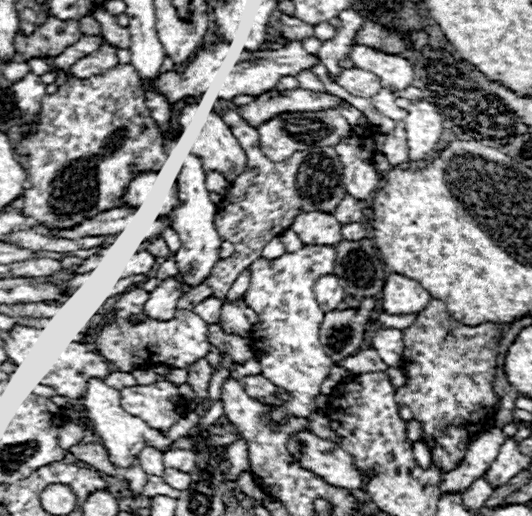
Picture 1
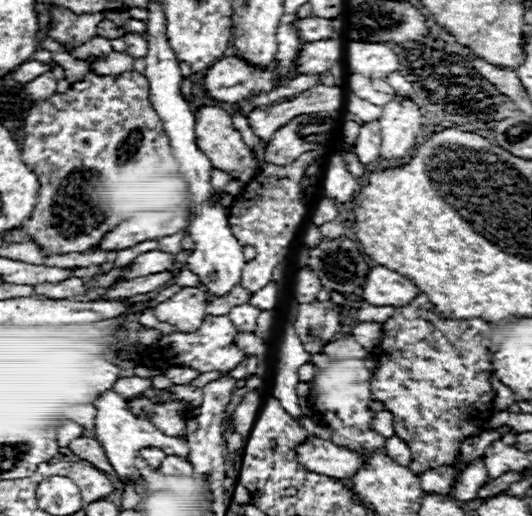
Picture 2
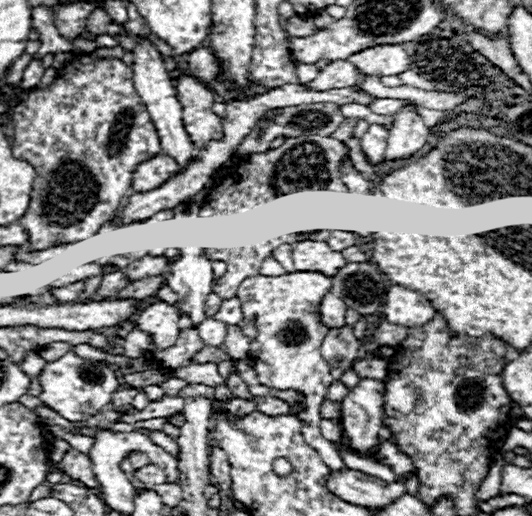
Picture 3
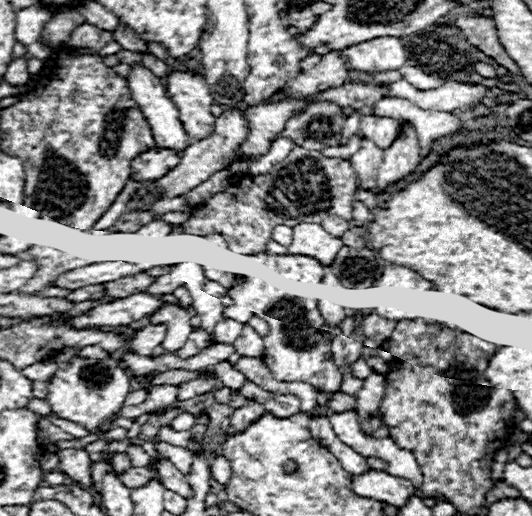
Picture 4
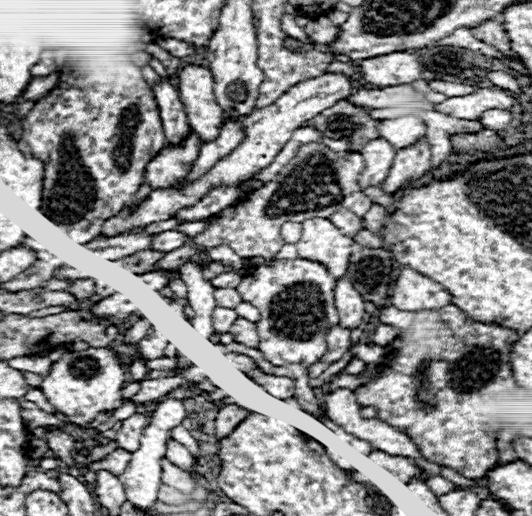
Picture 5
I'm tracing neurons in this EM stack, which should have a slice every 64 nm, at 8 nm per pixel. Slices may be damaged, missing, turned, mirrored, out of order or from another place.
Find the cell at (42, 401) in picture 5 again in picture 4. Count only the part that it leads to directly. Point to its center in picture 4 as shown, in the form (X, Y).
(42, 408)

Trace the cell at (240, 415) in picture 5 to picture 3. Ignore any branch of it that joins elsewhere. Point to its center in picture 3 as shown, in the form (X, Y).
(238, 408)

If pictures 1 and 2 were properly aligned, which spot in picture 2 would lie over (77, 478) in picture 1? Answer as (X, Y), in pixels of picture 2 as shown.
(77, 476)

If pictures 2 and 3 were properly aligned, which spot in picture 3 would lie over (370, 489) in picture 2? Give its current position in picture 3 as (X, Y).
(387, 515)

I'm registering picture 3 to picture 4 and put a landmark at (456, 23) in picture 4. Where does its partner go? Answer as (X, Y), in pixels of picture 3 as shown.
(461, 28)

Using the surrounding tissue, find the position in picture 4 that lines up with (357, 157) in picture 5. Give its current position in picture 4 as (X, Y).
(346, 166)

